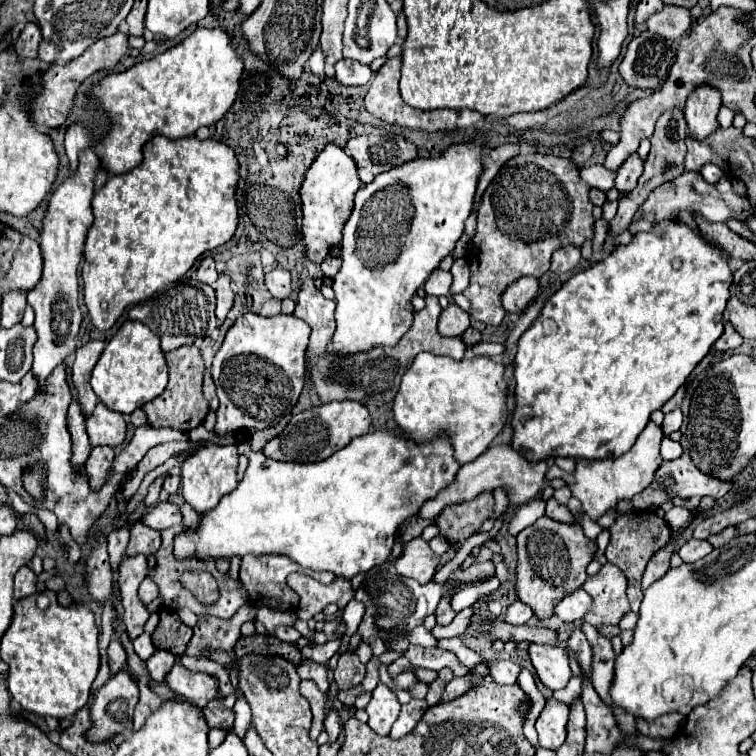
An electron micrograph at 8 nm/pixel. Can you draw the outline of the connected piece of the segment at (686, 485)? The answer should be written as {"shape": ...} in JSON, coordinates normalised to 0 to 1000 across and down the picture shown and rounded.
{"shape":[[[903,598],[896,608],[888,608],[888,611],[877,611],[877,619],[872,619],[872,627],[866,630],[866,638],[851,648],[851,653],[843,653],[837,659],[837,664],[819,664],[816,669],[816,677],[829,677],[829,675],[853,675],[853,672],[861,672],[861,669],[874,669],[877,664],[882,661],[890,661],[890,656],[898,656],[898,659],[914,659],[914,656],[940,656],[940,659],[956,659],[964,648],[970,646],[970,638],[956,638],[951,632],[940,632],[935,627],[930,627],[917,611],[914,611],[914,603],[909,598]]]}

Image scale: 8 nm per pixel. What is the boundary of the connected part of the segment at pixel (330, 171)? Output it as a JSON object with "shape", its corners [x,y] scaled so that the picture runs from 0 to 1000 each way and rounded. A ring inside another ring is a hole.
{"shape":[[[433,190],[430,198],[417,209],[411,222],[403,230],[398,246],[398,265],[401,265],[401,320],[406,325],[406,339],[411,347],[425,349],[433,339],[435,328],[451,320],[454,294],[464,286],[467,259],[475,251],[478,241],[470,225],[470,214],[454,201],[454,196],[443,190]]]}

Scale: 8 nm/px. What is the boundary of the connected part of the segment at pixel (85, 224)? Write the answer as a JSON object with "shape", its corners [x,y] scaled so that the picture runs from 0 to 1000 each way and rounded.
{"shape":[[[123,196],[107,198],[104,220],[75,246],[65,262],[65,272],[57,288],[54,302],[54,333],[57,333],[57,362],[54,370],[44,384],[36,386],[36,399],[46,410],[46,437],[49,452],[44,458],[44,495],[57,508],[62,495],[73,484],[78,484],[97,463],[99,463],[99,444],[107,429],[107,410],[102,402],[104,394],[104,349],[110,341],[110,323],[112,310],[123,296],[120,280],[120,262],[123,262],[123,241],[131,225],[131,206]]]}

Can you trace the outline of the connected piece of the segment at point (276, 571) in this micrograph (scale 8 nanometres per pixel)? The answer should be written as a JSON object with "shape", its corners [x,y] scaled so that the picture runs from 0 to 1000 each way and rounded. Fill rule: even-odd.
{"shape":[[[324,733],[321,741],[319,741],[319,754],[316,754],[316,765],[321,770],[321,775],[327,778],[329,783],[329,796],[335,802],[356,802],[356,804],[364,804],[364,807],[374,807],[374,810],[385,810],[385,807],[393,807],[393,799],[396,799],[396,788],[380,775],[380,762],[385,757],[398,757],[398,759],[409,759],[411,765],[425,765],[427,772],[438,772],[443,759],[433,759],[433,757],[411,757],[411,754],[401,754],[393,743],[385,743],[385,738],[380,735],[372,735],[372,733],[345,733],[345,735],[337,735],[337,733]]]}

